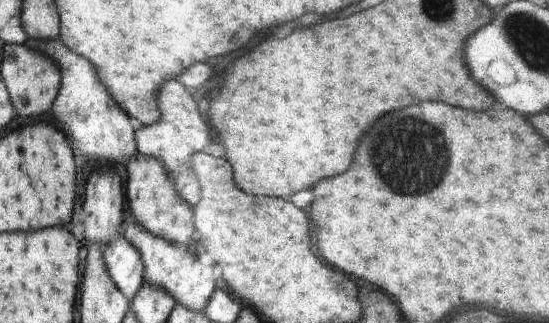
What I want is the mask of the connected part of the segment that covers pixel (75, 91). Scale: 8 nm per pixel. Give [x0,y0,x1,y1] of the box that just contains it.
[25,37,137,163]

